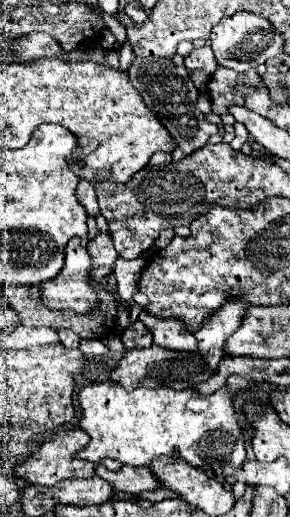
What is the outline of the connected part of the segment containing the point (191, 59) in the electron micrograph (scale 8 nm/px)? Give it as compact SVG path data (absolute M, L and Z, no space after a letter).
M201 46L201 48L193 48L191 54L185 56L185 68L203 70L211 76L217 70L217 60L213 58L213 52L209 46Z

